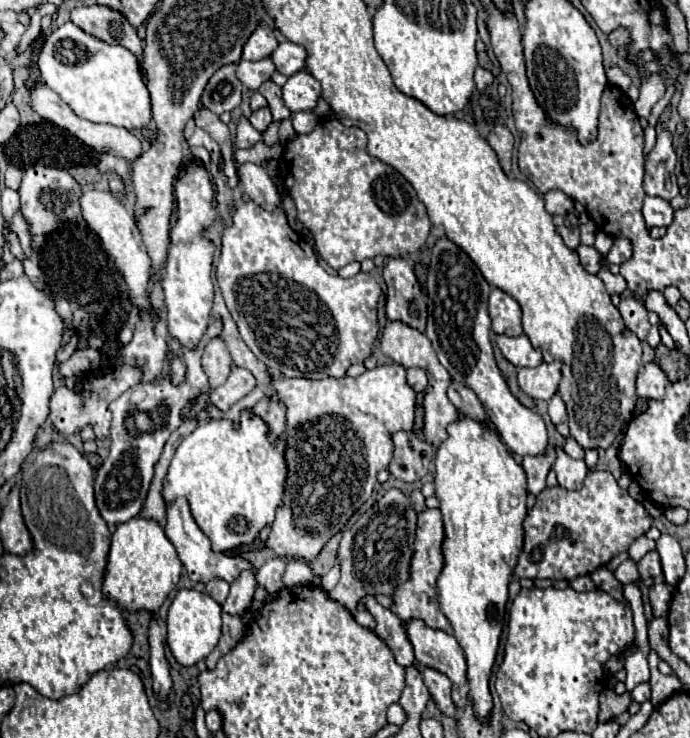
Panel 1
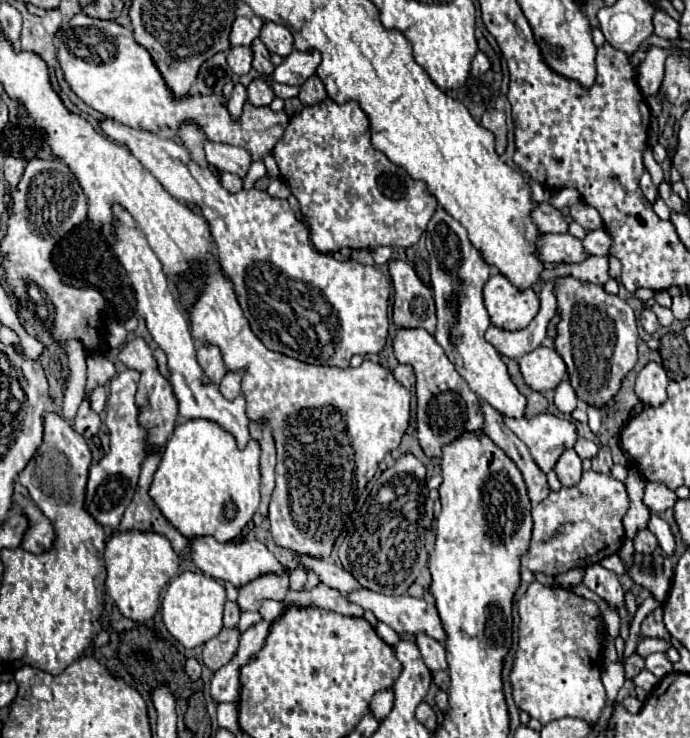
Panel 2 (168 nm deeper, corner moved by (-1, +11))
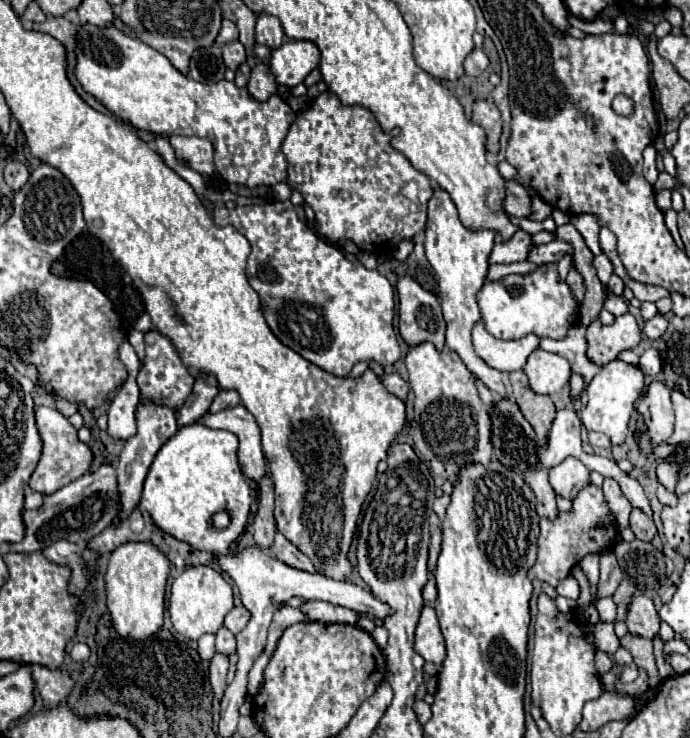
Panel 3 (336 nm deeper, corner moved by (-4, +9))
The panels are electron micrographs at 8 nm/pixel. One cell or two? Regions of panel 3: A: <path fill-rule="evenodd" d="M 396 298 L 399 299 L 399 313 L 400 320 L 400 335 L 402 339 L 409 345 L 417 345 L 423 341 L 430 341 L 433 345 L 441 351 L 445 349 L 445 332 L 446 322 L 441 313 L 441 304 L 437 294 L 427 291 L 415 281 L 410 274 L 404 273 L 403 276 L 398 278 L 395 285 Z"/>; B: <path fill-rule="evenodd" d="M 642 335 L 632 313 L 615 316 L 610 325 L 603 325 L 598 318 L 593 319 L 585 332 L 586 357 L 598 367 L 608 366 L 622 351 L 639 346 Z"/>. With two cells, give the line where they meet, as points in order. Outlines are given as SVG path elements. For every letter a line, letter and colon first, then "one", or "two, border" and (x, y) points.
A: one
B: one

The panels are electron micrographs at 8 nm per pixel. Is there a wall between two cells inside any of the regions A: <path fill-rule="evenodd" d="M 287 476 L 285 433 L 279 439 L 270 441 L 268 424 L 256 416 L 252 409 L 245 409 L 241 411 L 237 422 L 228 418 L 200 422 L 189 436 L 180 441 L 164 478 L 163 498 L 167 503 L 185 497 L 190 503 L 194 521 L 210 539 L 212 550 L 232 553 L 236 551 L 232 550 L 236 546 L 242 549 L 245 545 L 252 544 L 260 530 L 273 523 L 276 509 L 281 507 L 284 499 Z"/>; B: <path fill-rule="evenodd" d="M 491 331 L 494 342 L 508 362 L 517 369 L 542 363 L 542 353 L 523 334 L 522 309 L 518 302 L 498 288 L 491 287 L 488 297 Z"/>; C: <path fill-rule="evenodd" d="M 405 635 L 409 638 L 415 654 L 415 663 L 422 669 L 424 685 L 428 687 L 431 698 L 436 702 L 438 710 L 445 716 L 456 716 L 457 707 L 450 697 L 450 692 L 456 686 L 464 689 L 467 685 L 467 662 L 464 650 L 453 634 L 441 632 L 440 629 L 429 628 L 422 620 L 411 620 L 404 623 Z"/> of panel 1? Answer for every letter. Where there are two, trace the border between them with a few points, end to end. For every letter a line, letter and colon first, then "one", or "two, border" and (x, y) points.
A: one
B: two, border (522, 334), (515, 336), (497, 334), (494, 336)
C: two, border (421, 668), (431, 667), (441, 671), (454, 686)

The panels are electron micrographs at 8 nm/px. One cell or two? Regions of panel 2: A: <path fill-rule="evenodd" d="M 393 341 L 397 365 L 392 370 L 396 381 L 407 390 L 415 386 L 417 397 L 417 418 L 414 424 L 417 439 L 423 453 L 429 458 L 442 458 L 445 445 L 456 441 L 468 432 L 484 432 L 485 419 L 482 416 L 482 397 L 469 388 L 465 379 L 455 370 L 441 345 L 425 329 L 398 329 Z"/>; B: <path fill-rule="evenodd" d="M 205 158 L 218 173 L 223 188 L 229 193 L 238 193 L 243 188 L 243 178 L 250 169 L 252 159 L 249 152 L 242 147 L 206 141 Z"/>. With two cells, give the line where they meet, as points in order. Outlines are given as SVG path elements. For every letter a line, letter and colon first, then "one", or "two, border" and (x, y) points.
A: two, border (400, 364), (407, 364), (412, 369), (414, 385)
B: two, border (218, 173), (224, 170), (238, 174), (242, 178)

